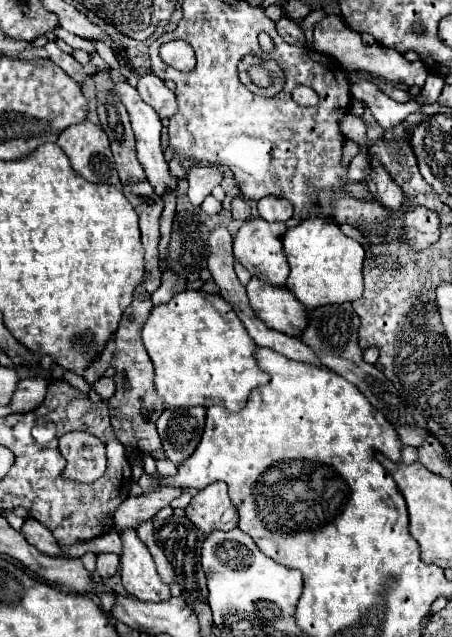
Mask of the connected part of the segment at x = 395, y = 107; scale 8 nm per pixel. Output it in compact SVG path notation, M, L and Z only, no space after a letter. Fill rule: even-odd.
M354 72L348 74L350 78L350 92L356 100L364 102L370 110L372 110L372 116L376 118L376 122L386 130L394 130L408 114L416 112L422 104L418 102L406 102L406 104L400 104L392 98L388 98L384 92L380 92L372 82L366 82L366 80L360 80Z

